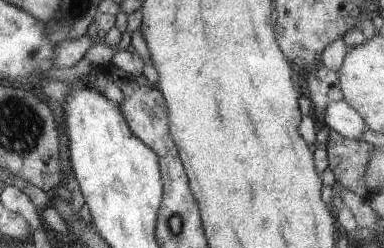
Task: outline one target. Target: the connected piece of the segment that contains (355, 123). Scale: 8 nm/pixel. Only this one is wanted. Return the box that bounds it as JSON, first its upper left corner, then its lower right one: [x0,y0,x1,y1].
[324,101,368,139]

